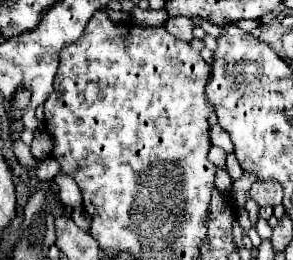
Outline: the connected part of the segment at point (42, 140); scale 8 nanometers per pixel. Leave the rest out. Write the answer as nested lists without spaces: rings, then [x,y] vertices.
[[[43,128],[37,130],[37,132],[35,132],[35,138],[33,138],[33,142],[31,142],[31,152],[33,152],[33,156],[35,156],[37,160],[45,160],[45,158],[49,158],[51,148],[53,148],[51,136],[49,136]]]

